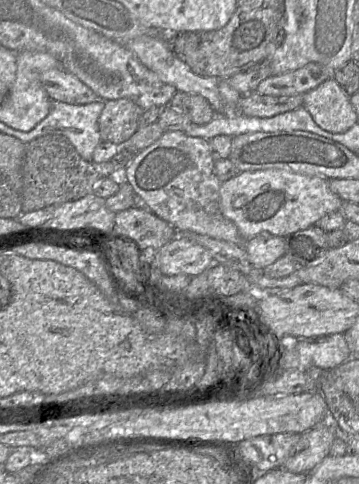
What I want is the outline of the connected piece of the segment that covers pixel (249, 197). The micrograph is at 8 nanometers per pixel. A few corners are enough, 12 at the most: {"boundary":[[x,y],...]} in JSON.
{"boundary":[[279,169],[223,181],[246,241],[286,237],[343,203],[328,179]]}

